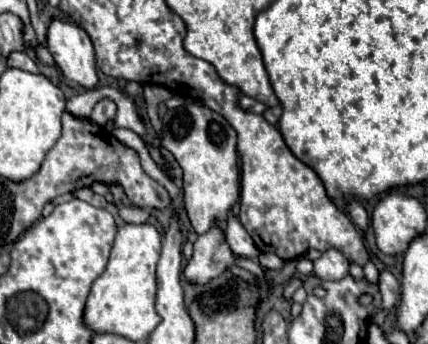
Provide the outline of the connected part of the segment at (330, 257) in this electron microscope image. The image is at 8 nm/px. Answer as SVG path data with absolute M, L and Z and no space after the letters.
M329 249L315 261L315 275L323 281L343 279L349 275L349 261L337 249Z

